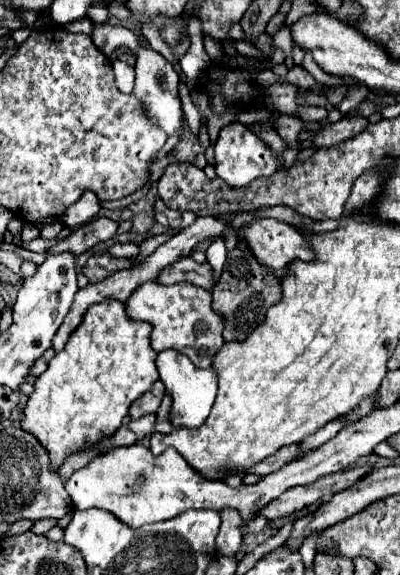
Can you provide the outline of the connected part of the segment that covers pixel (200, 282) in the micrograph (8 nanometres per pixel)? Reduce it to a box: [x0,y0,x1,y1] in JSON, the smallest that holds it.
[157,257,217,291]

